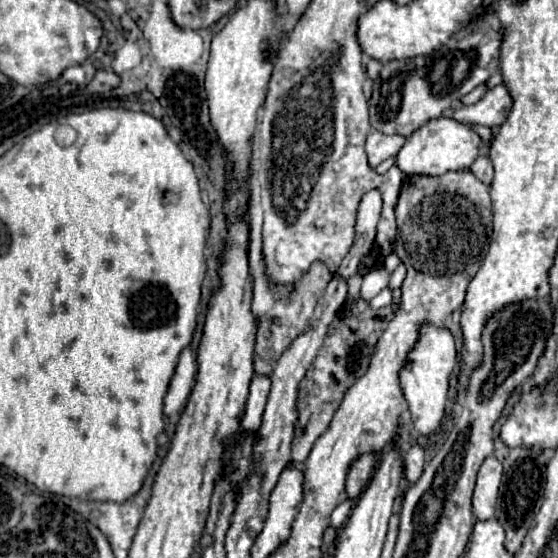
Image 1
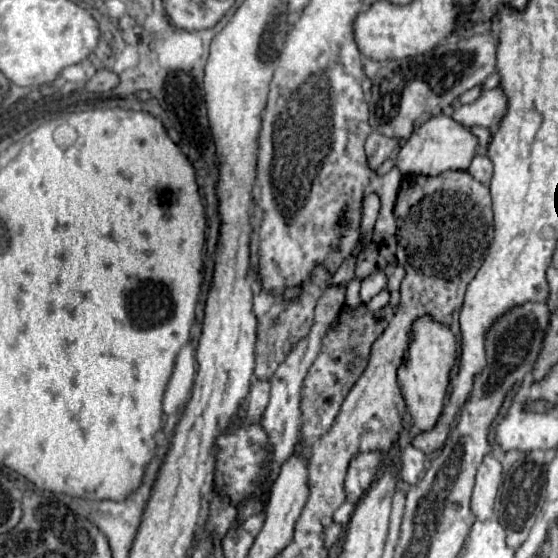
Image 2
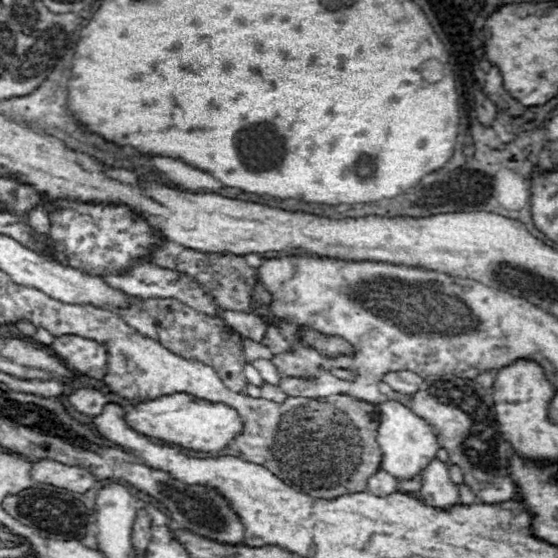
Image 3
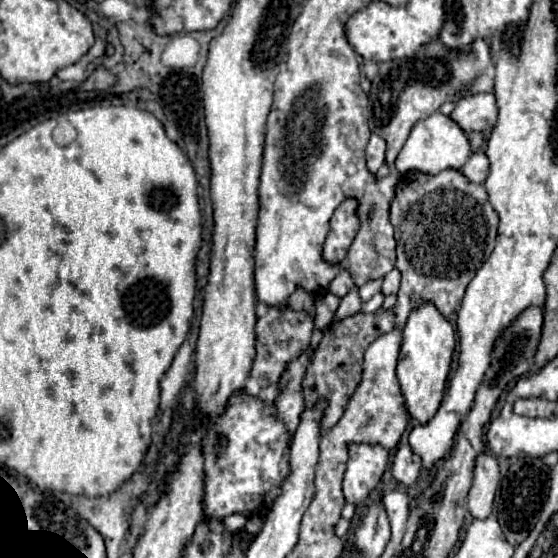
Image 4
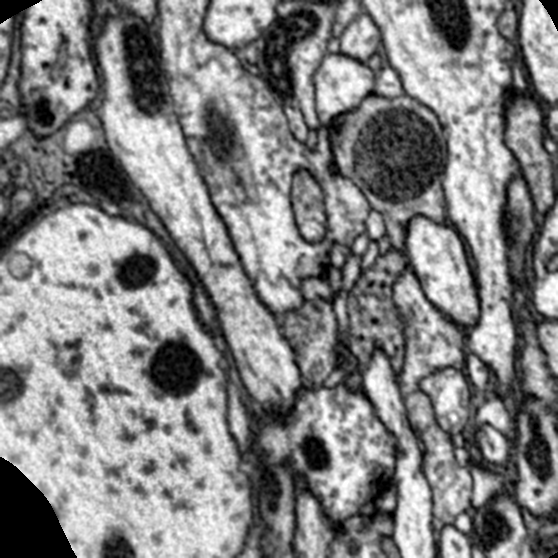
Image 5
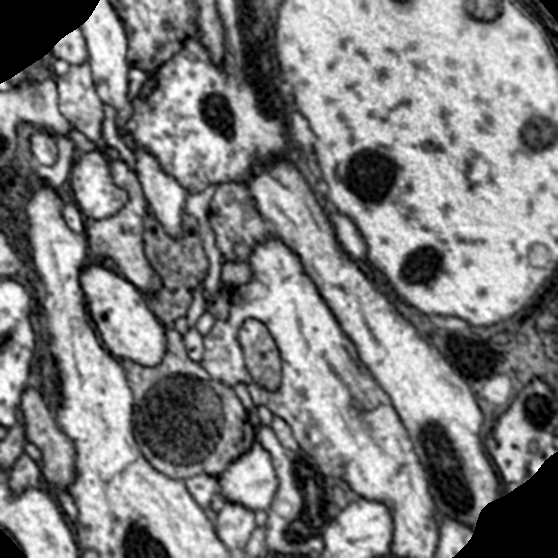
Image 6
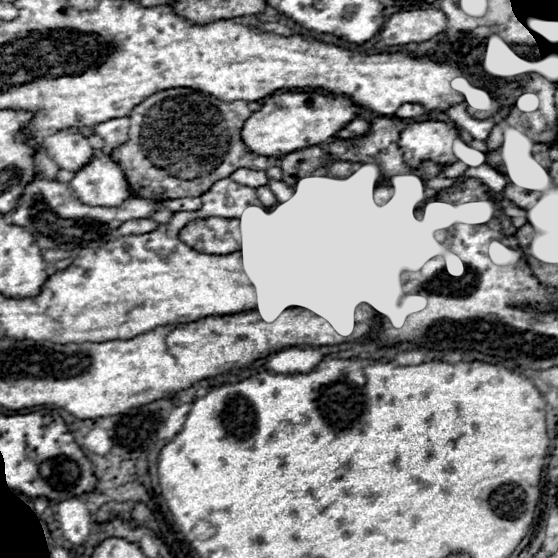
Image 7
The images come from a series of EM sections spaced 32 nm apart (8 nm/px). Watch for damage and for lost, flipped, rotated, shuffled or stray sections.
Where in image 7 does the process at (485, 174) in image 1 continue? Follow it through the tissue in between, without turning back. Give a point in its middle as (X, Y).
(115, 131)

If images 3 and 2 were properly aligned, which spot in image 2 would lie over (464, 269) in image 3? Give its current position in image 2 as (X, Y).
(261, 95)

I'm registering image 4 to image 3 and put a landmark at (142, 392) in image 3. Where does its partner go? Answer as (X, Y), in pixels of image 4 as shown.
(398, 411)

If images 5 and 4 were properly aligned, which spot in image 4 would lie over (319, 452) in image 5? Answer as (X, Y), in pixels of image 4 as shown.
(224, 448)

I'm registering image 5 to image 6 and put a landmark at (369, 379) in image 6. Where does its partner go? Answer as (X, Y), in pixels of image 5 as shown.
(205, 167)

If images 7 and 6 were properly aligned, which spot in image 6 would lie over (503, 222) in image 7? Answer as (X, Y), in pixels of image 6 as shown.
(144, 91)

